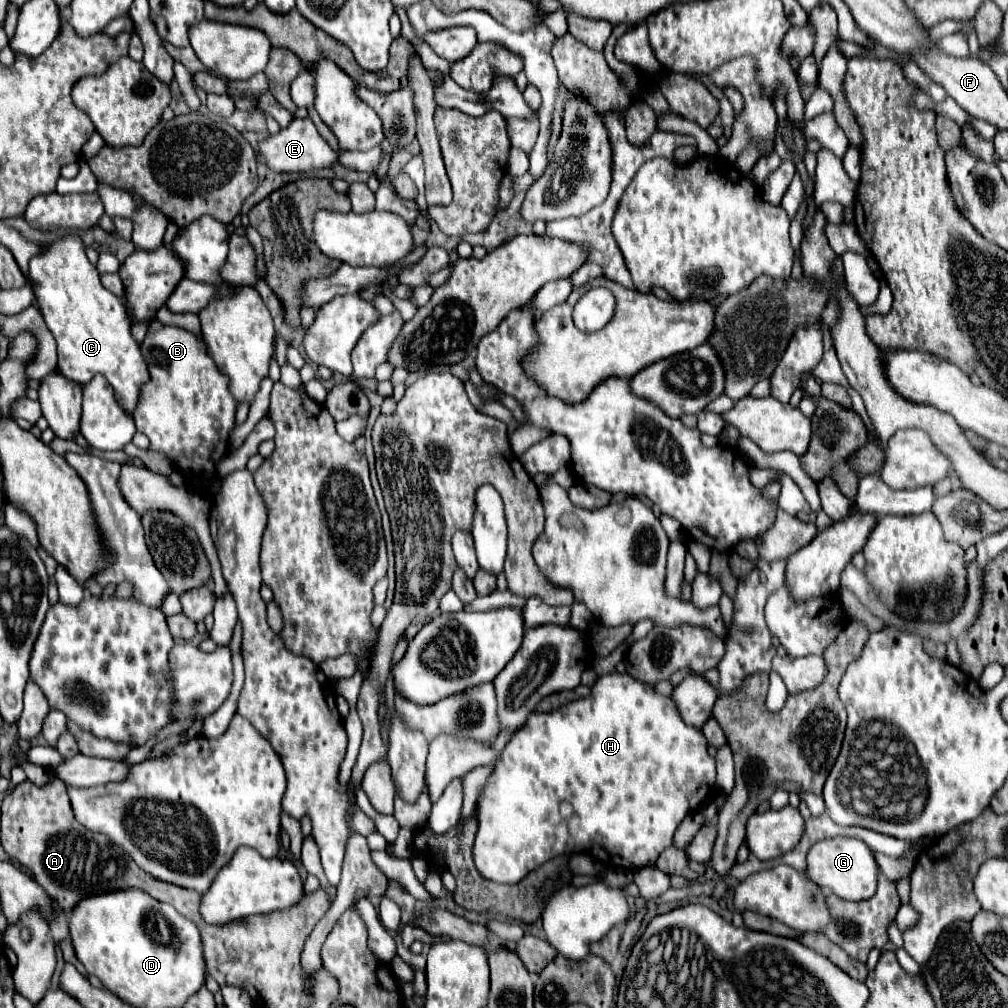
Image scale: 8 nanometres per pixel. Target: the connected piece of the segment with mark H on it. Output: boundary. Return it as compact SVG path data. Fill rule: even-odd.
M628 673L598 677L588 697L556 711L532 711L494 763L494 771L476 799L478 831L472 853L478 873L496 883L520 883L546 861L566 855L566 847L568 853L598 847L606 855L614 855L614 865L628 869L654 863L662 849L672 845L682 819L716 787L716 765L708 755L702 729L684 723L672 697L660 695L654 685L636 681ZM564 801L572 805L570 817L560 813Z

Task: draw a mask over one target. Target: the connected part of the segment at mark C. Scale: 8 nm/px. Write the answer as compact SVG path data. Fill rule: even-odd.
M66 235L58 241L44 245L42 253L34 255L30 259L28 283L34 291L36 305L42 311L42 317L44 317L48 329L52 331L56 343L58 343L58 367L60 367L60 371L68 379L78 381L82 385L86 385L96 373L102 373L108 379L108 383L114 387L118 401L128 411L134 411L136 401L138 401L138 393L140 393L140 385L144 381L148 381L148 369L146 369L144 359L140 355L140 347L130 333L132 319L126 313L122 299L118 295L114 295L112 291L108 291L100 283L100 273L88 261L86 247L84 247L82 239L78 235Z

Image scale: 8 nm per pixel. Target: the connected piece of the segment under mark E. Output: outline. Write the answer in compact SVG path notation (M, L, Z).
M294 117L288 127L280 129L278 135L268 137L260 143L260 151L274 171L312 171L320 167L330 167L338 161L338 153L328 145L328 141L318 133L314 121L310 117Z

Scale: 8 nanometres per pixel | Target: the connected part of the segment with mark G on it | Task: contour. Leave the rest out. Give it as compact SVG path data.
M834 837L818 841L808 851L808 877L816 881L822 889L830 889L842 899L848 901L862 901L876 893L876 879L878 879L878 863L870 847L854 837Z

